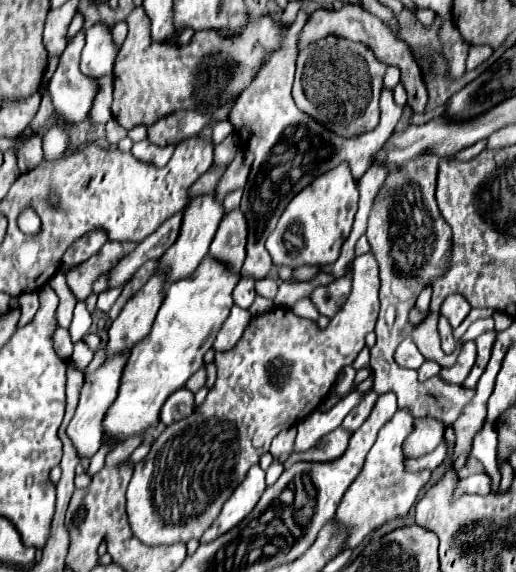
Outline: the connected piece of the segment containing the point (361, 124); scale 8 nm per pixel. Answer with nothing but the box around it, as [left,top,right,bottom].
[292,35,386,137]

